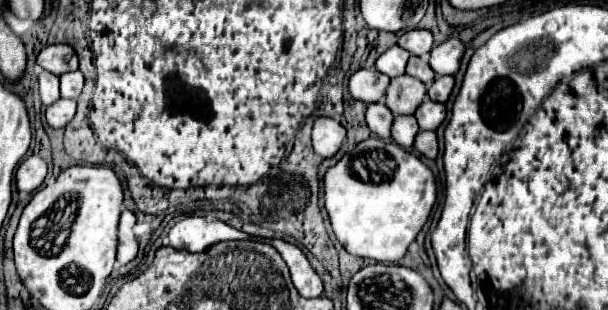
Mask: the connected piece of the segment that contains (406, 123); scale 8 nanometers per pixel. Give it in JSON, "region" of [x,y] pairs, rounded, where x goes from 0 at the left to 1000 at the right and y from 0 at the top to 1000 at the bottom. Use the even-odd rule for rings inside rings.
{"region":[[[650,377],[643,442],[660,474],[679,474],[683,435],[689,429],[689,403],[683,377]]]}

